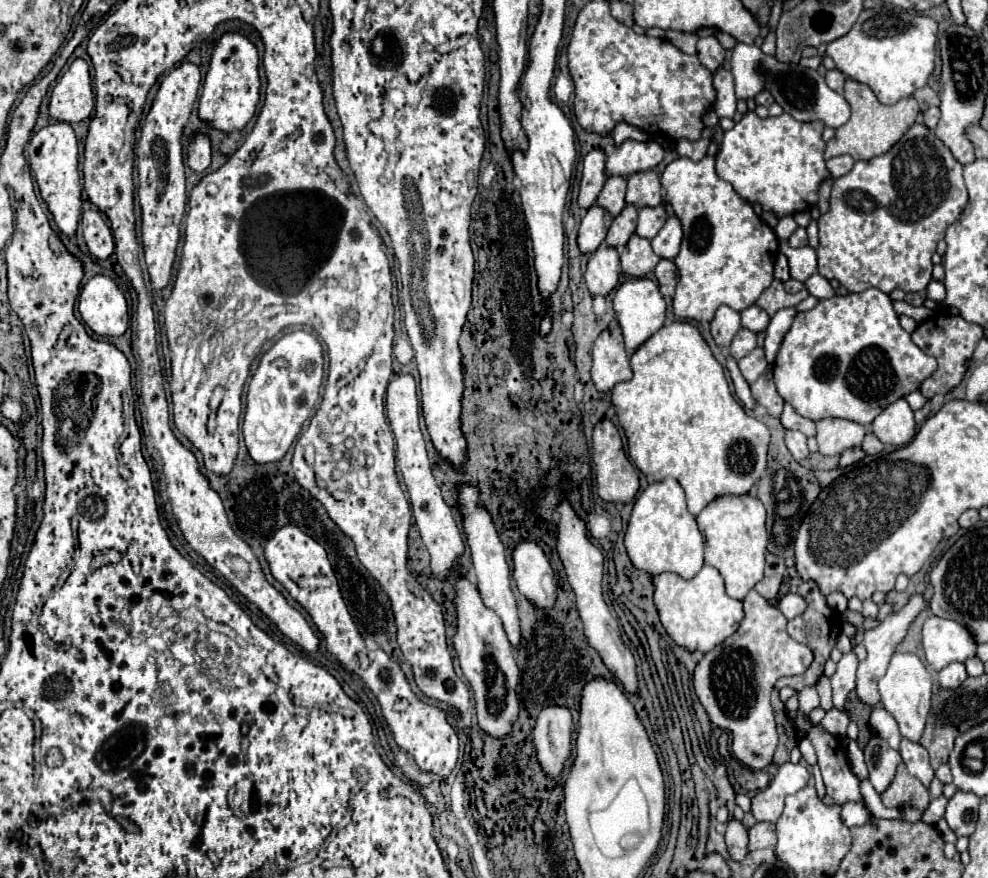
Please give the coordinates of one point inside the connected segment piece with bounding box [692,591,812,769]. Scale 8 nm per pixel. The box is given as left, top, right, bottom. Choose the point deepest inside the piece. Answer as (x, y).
(733, 681)

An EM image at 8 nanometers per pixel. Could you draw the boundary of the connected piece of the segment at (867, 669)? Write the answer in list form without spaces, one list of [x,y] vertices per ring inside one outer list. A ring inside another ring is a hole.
[[[914,593],[900,611],[890,613],[890,615],[888,615],[880,625],[876,625],[874,629],[864,631],[864,641],[862,641],[862,643],[864,643],[866,651],[868,651],[868,655],[866,655],[864,661],[860,661],[860,665],[858,665],[858,675],[856,675],[856,677],[858,677],[858,679],[856,679],[856,693],[858,693],[860,701],[864,701],[864,703],[868,703],[868,705],[876,705],[876,703],[878,703],[880,695],[878,695],[876,683],[878,683],[878,679],[884,675],[884,671],[886,671],[886,667],[888,667],[888,663],[890,663],[890,657],[894,655],[898,643],[904,641],[904,637],[906,637],[912,621],[920,615],[920,611],[922,611],[924,607],[926,607],[924,597],[922,597],[920,593]]]

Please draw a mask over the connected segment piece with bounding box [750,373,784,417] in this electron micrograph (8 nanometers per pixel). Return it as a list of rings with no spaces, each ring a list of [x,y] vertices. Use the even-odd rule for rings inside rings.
[[[770,373],[760,375],[758,381],[752,383],[750,387],[752,387],[754,399],[756,399],[762,407],[766,407],[772,417],[780,417],[782,407],[784,407],[784,399],[778,395],[778,391],[776,391],[776,387],[774,387],[774,381],[772,381],[772,375],[770,375]]]

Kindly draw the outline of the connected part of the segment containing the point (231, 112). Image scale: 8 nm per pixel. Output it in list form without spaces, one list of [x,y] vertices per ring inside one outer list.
[[[226,33],[216,43],[210,59],[208,73],[204,77],[202,95],[198,103],[198,117],[212,129],[232,133],[240,131],[256,113],[260,99],[260,77],[258,77],[258,51],[240,33]]]

